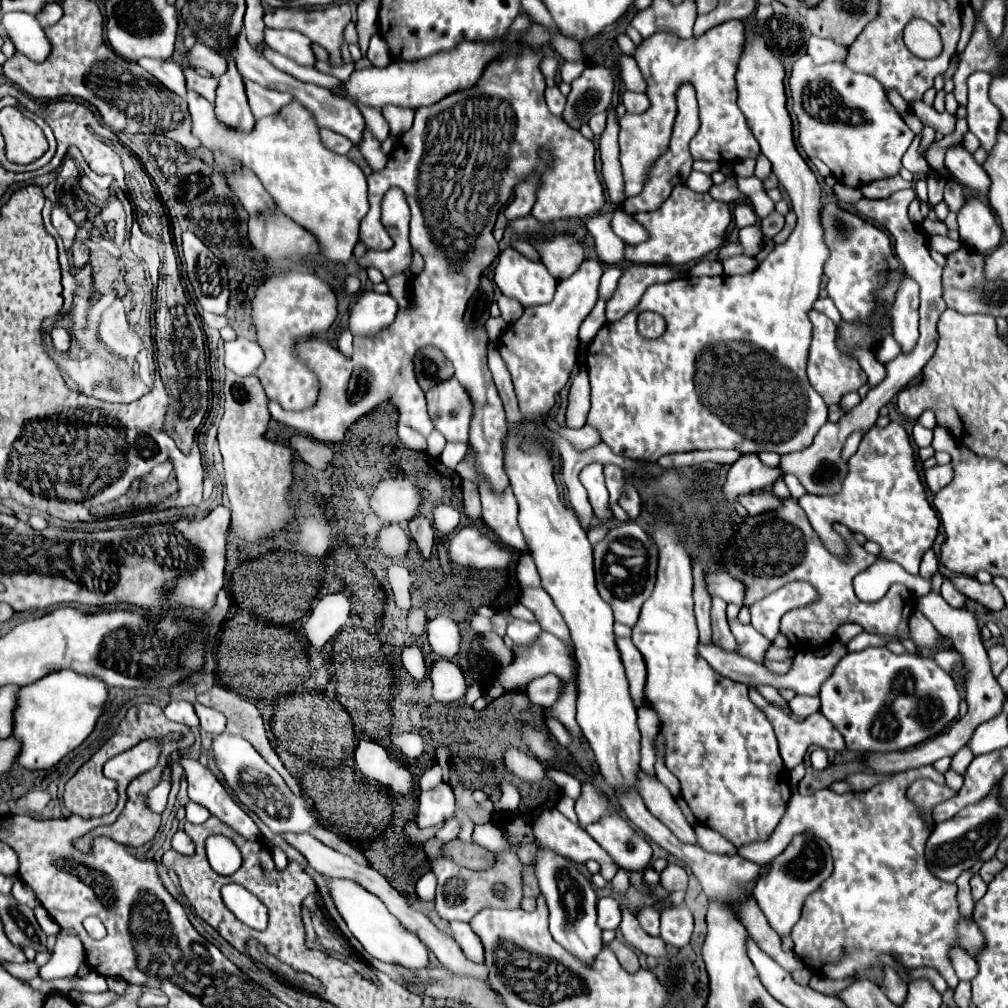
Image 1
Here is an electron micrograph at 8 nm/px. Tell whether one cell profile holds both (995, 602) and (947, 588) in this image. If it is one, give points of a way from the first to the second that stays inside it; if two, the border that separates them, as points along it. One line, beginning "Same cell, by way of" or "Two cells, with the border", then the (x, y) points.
Two cells, with the border (951, 580), (952, 585), (960, 593), (969, 597), (969, 599)

